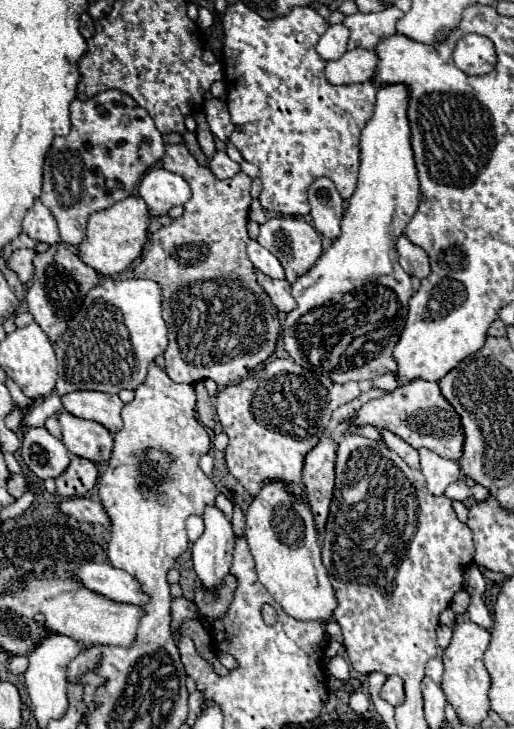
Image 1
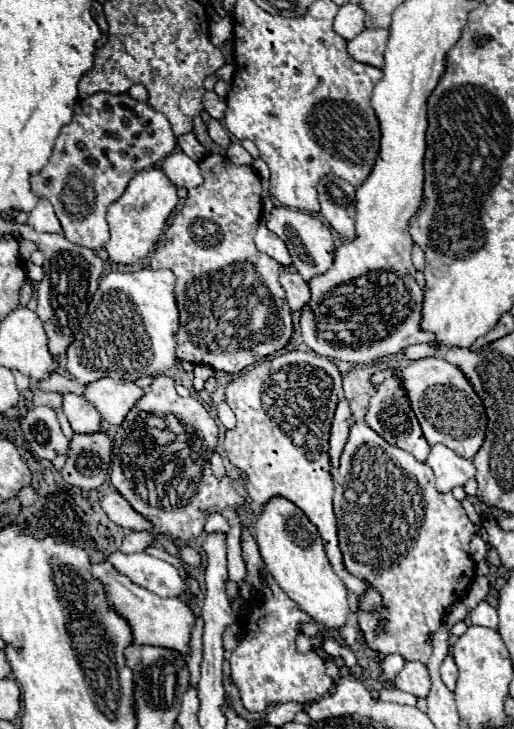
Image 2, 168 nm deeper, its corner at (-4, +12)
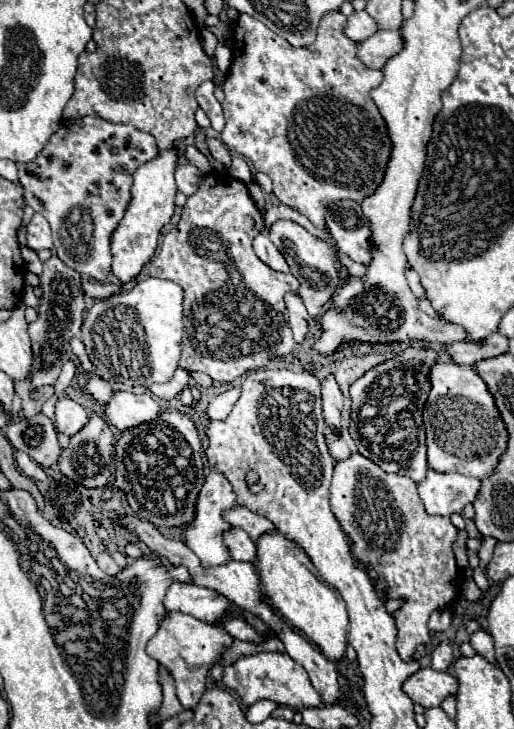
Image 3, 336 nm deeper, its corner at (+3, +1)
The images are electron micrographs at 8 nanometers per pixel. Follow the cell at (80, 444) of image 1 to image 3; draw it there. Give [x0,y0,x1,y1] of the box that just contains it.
[55,397,87,435]

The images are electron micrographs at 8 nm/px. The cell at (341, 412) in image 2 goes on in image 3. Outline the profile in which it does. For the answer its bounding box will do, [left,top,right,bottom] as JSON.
[321,375,343,427]

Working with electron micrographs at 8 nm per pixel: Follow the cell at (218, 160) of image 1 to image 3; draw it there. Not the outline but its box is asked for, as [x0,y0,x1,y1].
[227,155,251,183]

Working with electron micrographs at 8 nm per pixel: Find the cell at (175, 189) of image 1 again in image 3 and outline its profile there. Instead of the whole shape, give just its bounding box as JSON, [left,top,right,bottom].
[175,163,203,197]

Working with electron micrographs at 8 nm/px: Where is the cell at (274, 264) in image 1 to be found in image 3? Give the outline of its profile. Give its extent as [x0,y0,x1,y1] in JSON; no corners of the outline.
[253,233,289,273]

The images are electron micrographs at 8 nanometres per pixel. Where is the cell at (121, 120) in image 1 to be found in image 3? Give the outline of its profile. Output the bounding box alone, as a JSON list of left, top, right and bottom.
[17,117,157,283]

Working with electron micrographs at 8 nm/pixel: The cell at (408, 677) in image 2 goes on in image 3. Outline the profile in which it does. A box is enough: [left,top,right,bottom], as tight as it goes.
[403,667,459,709]

